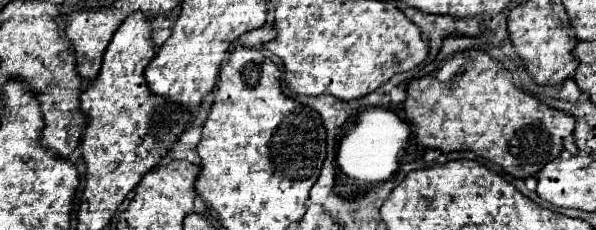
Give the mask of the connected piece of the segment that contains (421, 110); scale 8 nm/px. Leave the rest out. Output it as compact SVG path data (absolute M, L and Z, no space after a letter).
M465 49L463 71L445 83L439 81L437 75L427 75L427 77L411 81L407 87L405 113L407 113L407 119L411 121L415 139L421 145L441 149L443 153L473 151L501 165L509 175L519 179L537 175L541 167L545 167L545 163L551 163L553 159L557 159L563 151L563 141L575 129L573 115L557 111L541 103L537 97L515 87L511 73L483 49Z

